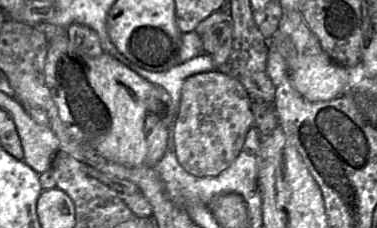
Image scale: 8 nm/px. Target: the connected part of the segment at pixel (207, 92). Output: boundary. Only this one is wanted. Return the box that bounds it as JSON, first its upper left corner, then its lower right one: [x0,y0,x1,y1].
[174,70,255,176]

